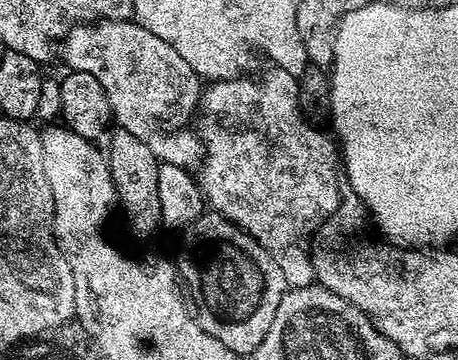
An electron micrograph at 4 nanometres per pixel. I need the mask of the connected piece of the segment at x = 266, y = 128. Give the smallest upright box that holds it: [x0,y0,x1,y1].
[199,67,343,288]

